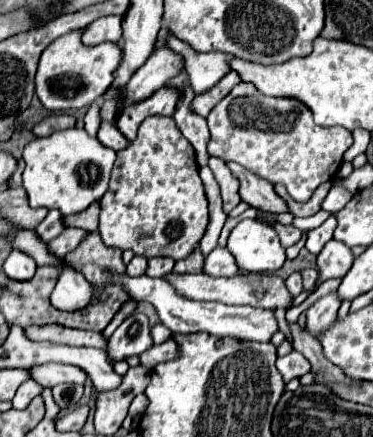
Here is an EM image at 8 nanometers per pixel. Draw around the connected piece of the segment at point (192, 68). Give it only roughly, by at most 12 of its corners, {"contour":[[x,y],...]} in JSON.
{"contour":[[172,34],[170,50],[184,58],[194,94],[230,72],[222,52],[198,54]]}

